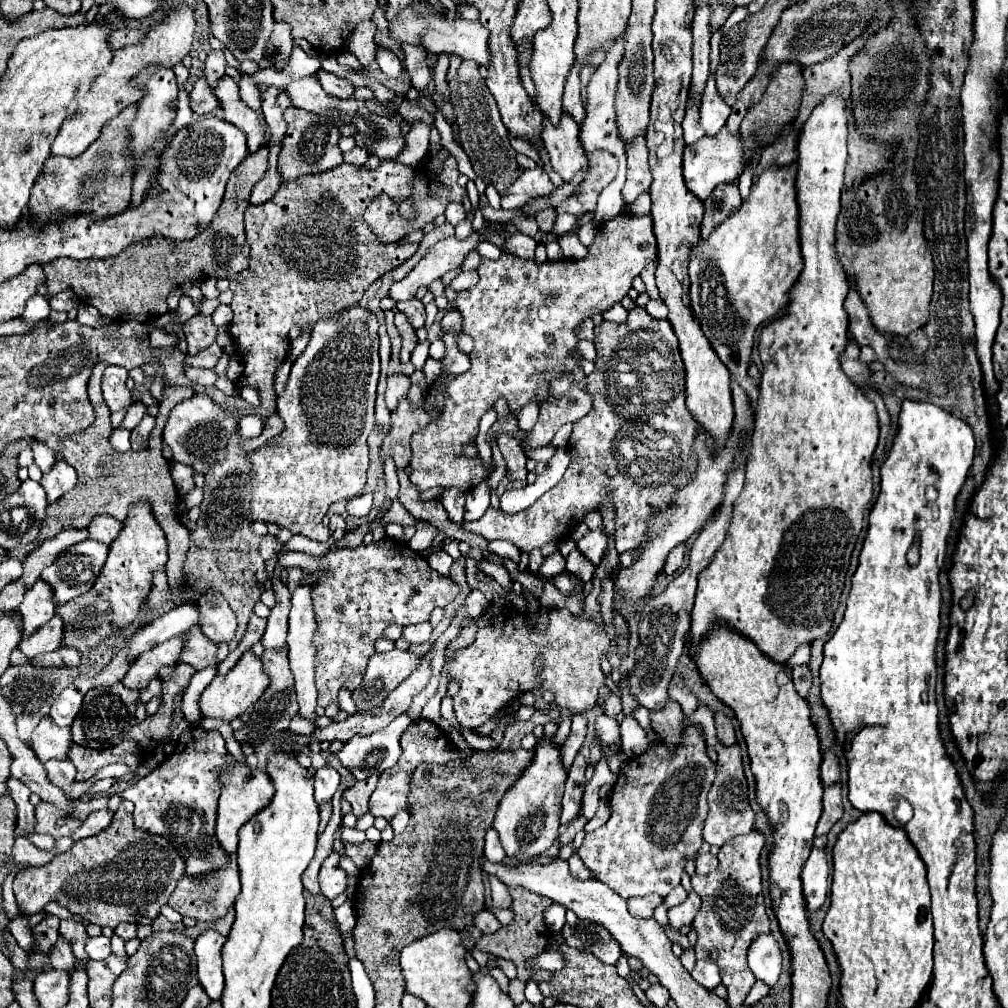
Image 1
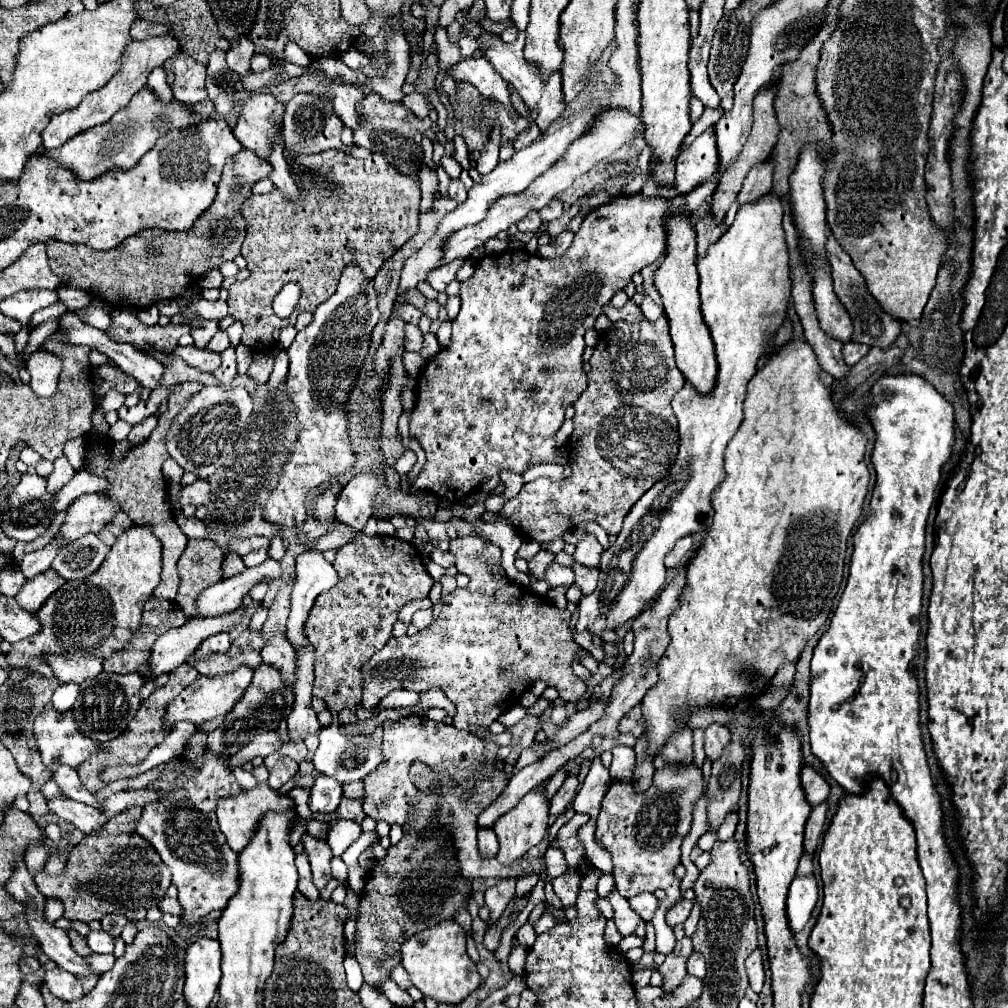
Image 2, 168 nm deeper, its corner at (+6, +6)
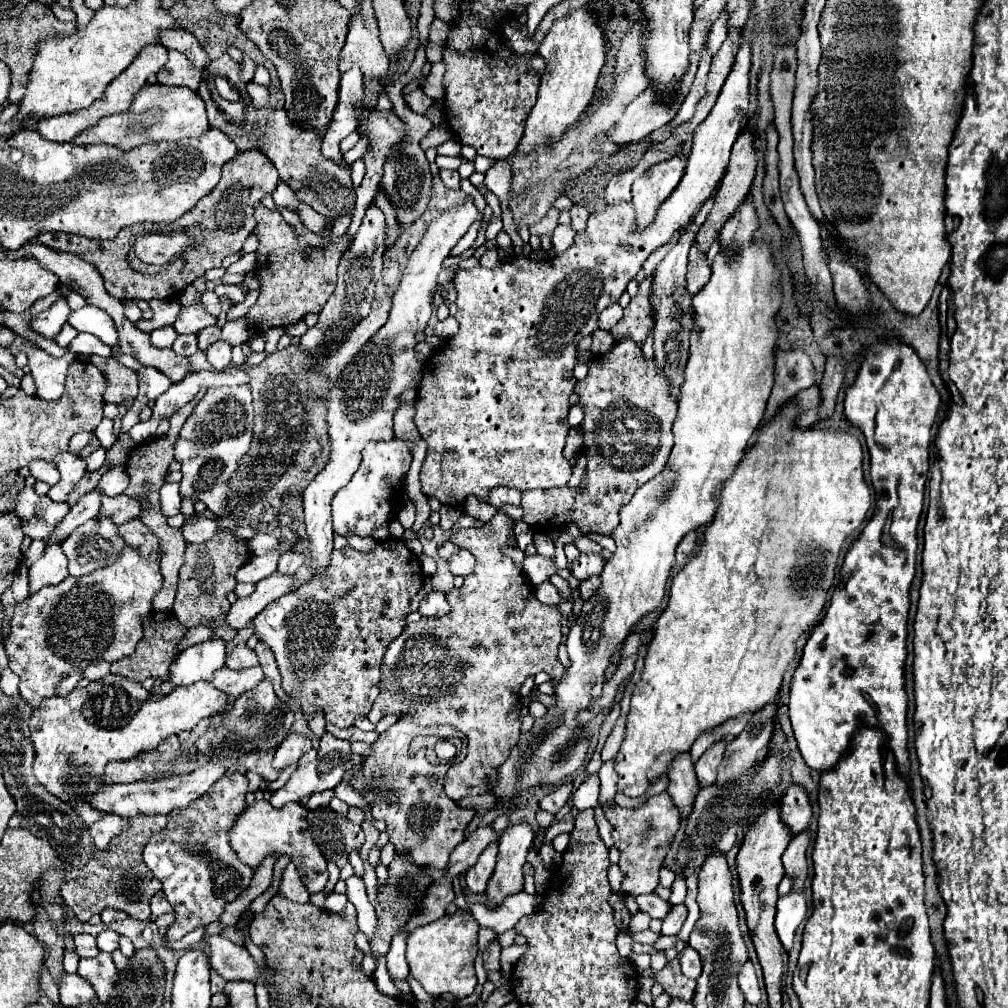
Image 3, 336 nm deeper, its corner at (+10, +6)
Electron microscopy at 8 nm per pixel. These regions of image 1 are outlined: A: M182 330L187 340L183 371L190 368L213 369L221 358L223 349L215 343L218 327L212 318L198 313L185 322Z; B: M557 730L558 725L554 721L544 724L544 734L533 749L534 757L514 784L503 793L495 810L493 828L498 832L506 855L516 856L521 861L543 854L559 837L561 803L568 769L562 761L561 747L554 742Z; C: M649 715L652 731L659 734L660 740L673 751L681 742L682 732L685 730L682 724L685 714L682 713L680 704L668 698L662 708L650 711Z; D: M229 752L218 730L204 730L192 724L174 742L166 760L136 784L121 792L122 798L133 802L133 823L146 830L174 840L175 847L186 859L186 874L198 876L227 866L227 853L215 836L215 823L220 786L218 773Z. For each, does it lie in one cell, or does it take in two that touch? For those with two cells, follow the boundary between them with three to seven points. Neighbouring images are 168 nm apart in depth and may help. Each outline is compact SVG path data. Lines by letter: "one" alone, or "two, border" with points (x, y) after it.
A: two, border (214, 343), (196, 353), (187, 355)
B: one
C: one
D: one

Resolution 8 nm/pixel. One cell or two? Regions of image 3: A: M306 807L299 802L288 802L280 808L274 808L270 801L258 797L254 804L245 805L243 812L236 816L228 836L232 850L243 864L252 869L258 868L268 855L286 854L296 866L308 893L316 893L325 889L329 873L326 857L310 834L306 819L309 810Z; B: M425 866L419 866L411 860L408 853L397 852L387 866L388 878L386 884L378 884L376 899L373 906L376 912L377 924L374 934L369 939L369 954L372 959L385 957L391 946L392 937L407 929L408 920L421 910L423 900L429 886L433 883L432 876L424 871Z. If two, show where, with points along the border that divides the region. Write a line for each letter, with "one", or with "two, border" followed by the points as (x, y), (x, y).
A: one
B: one

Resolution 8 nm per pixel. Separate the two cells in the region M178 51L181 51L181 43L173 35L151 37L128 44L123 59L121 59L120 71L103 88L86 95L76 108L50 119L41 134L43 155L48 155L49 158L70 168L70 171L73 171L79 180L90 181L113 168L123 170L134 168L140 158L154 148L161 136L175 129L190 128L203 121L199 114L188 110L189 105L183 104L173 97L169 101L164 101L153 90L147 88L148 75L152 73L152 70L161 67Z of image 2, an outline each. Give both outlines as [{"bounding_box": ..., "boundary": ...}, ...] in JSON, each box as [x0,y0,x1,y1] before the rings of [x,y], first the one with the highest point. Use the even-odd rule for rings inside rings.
[{"bounding_box":[41,35,181,151],"boundary":[[[173,35],[132,41],[124,51],[120,71],[103,88],[86,95],[76,108],[50,119],[41,134],[43,150],[51,151],[51,149],[60,148],[62,144],[79,135],[80,132],[105,124],[116,112],[125,108],[132,96],[136,95],[141,88],[147,87],[148,75],[152,73],[152,70],[161,67],[178,51],[181,51],[181,43]]]},{"bounding_box":[42,88,203,181],"boundary":[[[141,88],[132,96],[128,105],[116,112],[105,124],[80,132],[60,148],[42,150],[42,153],[70,168],[82,181],[94,180],[113,168],[131,169],[154,148],[161,136],[175,129],[190,128],[203,121],[199,114],[194,114],[188,107],[189,105],[173,97],[164,101],[150,88]]]}]

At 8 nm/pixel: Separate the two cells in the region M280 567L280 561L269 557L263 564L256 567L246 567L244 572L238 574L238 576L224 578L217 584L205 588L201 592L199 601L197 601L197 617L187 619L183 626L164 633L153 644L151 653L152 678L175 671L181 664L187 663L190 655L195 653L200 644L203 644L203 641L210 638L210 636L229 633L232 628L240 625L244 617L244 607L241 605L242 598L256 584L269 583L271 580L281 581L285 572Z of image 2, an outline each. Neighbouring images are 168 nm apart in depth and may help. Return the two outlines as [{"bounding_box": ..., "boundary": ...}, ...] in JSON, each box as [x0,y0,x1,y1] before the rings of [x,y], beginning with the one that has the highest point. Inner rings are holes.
[{"bounding_box":[197,558,285,617],"boundary":[[[268,558],[256,567],[246,567],[244,572],[232,578],[224,578],[217,584],[205,588],[197,601],[197,617],[221,616],[240,608],[242,598],[259,583],[281,581],[285,572],[280,561]]]},{"bounding_box":[151,607,244,678],"boundary":[[[244,607],[236,608],[232,612],[223,613],[221,616],[213,617],[196,617],[187,619],[183,626],[171,629],[159,637],[159,640],[153,644],[151,653],[151,667],[153,671],[152,678],[175,671],[181,664],[187,663],[192,653],[195,653],[203,641],[210,636],[219,635],[220,633],[229,633],[232,628],[241,624],[244,617]]]}]

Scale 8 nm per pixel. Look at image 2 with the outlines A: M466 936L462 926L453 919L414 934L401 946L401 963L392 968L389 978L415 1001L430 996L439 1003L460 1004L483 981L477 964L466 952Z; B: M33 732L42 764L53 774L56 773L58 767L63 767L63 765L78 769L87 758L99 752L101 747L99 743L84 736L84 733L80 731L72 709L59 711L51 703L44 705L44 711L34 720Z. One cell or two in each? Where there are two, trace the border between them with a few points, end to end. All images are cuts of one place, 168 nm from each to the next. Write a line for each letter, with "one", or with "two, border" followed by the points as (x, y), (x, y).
A: two, border (401, 963), (411, 982), (423, 995)
B: one

